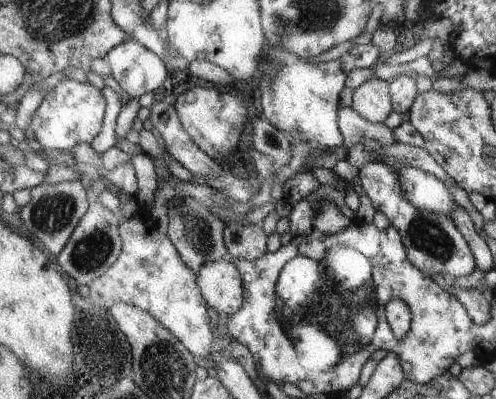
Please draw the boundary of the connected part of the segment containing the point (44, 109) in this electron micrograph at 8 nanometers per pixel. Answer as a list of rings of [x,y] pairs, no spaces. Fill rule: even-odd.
[[[63,79],[44,95],[44,100],[36,109],[31,122],[35,139],[45,148],[57,150],[73,149],[79,143],[90,143],[103,129],[107,99],[90,82]]]

